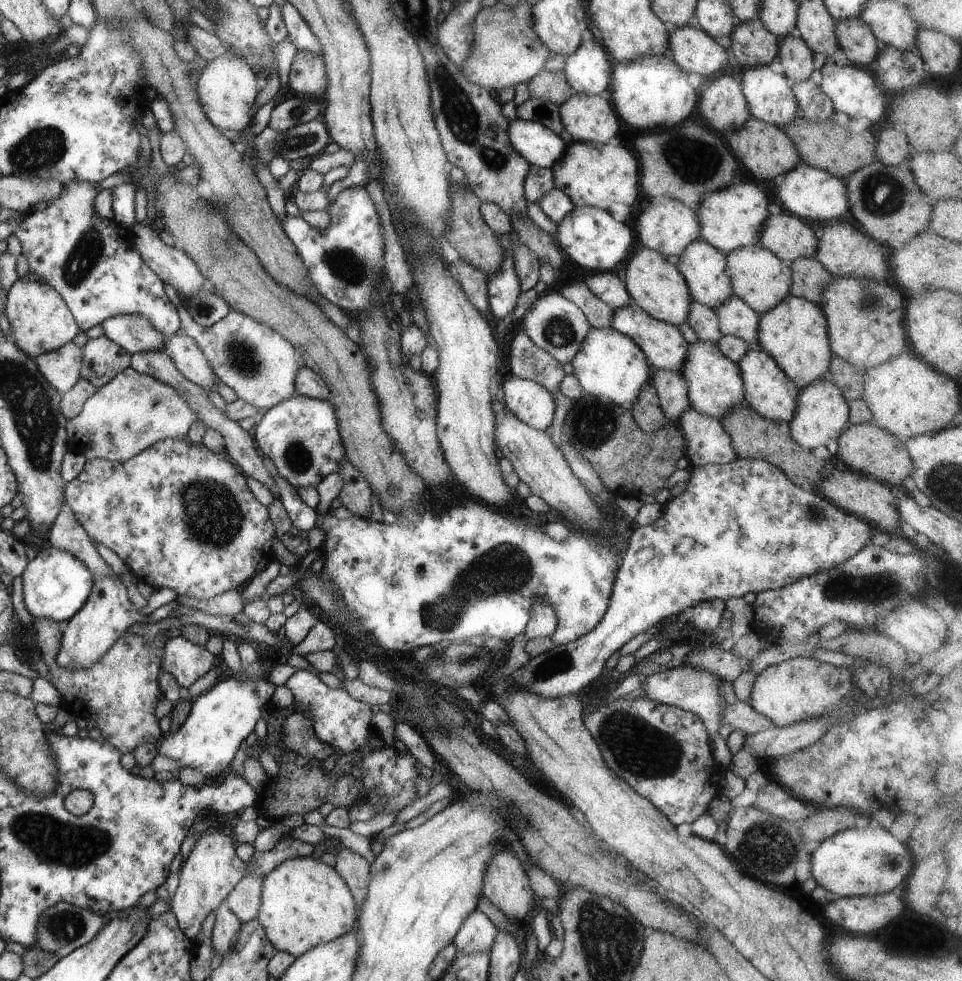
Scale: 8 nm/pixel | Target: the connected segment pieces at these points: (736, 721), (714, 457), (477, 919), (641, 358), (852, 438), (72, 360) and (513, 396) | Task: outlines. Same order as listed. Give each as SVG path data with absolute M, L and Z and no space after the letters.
M742 701L734 705L727 703L722 722L722 726L729 724L734 730L744 731L747 735L753 735L772 727L778 727L754 707Z
M690 407L680 415L677 425L685 438L685 456L692 467L723 465L738 457L732 448L731 438L716 417Z
M476 910L467 916L458 934L453 938L453 943L458 953L489 952L491 954L498 931L487 914Z
M592 327L570 364L584 394L591 394L628 408L636 404L640 389L646 381L650 381L653 370L643 350L629 336L612 327Z
M874 422L850 424L840 433L837 443L839 447L835 455L846 466L849 465L852 470L886 483L896 490L902 489L902 482L906 477L911 476L914 470L911 456L904 443L888 431L882 430Z
M74 342L34 359L43 377L61 393L74 388L82 378L83 348Z
M509 376L503 379L502 390L504 397L501 398L505 408L516 415L524 424L534 427L536 430L545 431L548 426L552 425L554 420L554 395L541 384L530 379Z

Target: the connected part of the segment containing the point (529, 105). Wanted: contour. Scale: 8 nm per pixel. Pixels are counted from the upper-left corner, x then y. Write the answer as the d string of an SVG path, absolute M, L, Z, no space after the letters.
M531 96L521 105L516 106L516 115L524 120L542 123L559 135L563 130L559 105Z

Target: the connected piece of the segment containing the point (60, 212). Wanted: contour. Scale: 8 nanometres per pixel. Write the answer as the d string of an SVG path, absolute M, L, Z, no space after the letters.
M68 181L63 184L63 193L48 202L42 211L29 212L13 232L22 244L22 253L29 262L29 272L42 277L44 283L53 286L71 309L75 321L84 331L102 324L112 315L142 315L163 332L164 336L180 332L181 320L174 304L164 291L163 280L147 265L140 254L139 247L134 246L130 232L114 226L114 219L102 217L94 209L94 198L100 187L94 181Z

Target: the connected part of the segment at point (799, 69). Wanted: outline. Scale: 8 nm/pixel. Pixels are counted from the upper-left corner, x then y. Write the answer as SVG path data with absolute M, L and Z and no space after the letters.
M796 33L780 38L777 57L784 75L796 83L806 80L818 68L814 52Z

